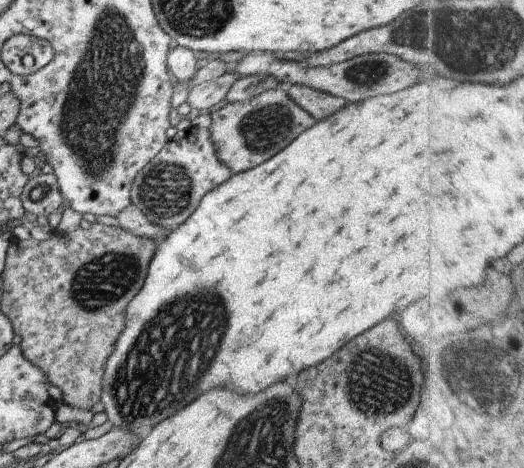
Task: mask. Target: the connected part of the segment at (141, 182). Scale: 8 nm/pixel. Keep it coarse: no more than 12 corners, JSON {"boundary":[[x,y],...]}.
{"boundary":[[208,129],[178,130],[130,199],[172,231],[231,177]]}

